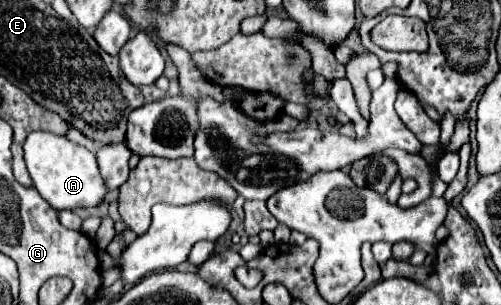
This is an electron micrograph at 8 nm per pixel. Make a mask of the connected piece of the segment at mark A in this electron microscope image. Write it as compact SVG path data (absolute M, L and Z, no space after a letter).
M32 132L24 142L24 160L38 194L48 200L54 210L74 210L74 208L94 208L98 206L108 188L98 172L94 152L70 142L64 136L50 132Z

